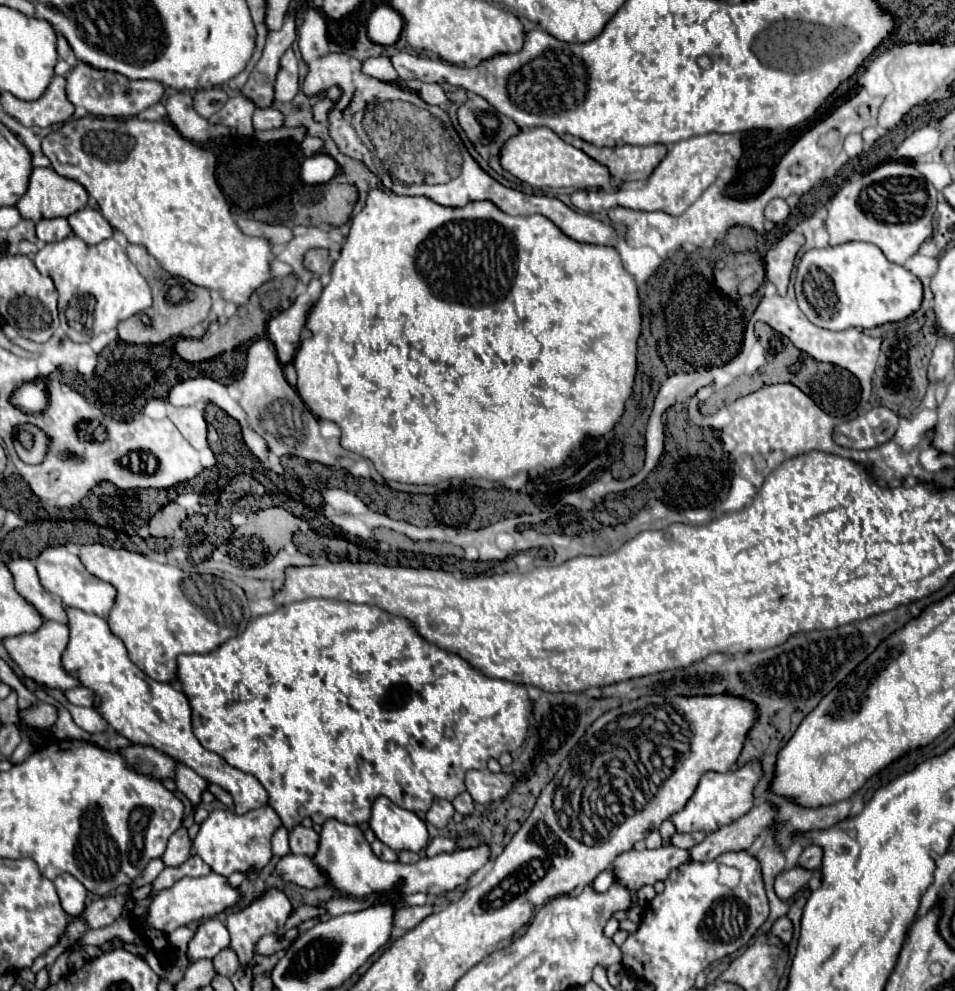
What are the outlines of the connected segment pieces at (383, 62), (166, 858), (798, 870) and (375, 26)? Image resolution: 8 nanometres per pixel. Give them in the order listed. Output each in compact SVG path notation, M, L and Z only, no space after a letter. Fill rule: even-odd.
M383 55L377 58L369 58L364 61L362 71L368 76L386 82L394 81L394 79L398 77L398 73L394 71L394 67L392 67L389 57ZM368 63L372 63L372 65L368 65ZM374 63L376 63L376 67L374 67Z
M180 827L172 833L172 837L168 839L168 849L162 855L162 861L168 867L178 867L182 865L188 857L192 855L192 839L188 837L188 829Z
M794 867L794 869L786 869L776 877L776 895L780 895L780 899L790 899L800 887L804 887L808 881L812 879L812 871L804 869L804 867Z
M387 4L378 5L366 25L369 38L380 45L394 45L402 31L402 15Z

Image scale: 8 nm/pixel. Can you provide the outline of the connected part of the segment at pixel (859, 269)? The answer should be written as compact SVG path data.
M848 241L802 255L796 269L796 297L802 313L822 329L870 329L912 315L920 307L922 283L902 265L890 263L876 245Z

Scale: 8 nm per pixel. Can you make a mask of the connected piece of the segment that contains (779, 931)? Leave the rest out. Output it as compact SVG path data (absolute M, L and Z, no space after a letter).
M780 917L780 919L774 923L774 927L770 929L770 933L772 933L774 937L778 937L782 943L788 943L788 941L792 939L792 923L790 923L786 917Z

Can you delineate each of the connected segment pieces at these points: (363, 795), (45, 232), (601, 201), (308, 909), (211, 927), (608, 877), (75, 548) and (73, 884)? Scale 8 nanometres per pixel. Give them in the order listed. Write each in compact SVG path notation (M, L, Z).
M304 599L276 609L270 615L256 617L248 623L248 627L224 641L218 649L206 655L180 655L176 665L176 679L180 689L190 701L192 707L192 727L194 735L202 743L204 749L218 753L232 767L254 775L262 787L268 791L268 805L278 813L282 825L292 831L292 825L298 825L304 817L310 817L314 823L324 823L334 817L348 825L360 825L370 819L372 803L378 797L388 797L392 803L406 811L426 813L436 799L452 801L456 795L464 793L464 773L470 769L486 769L488 759L498 759L500 753L516 751L522 747L528 733L528 717L530 717L530 699L524 685L516 685L510 681L488 679L480 671L472 669L462 657L452 655L426 639L422 639L410 621L402 617L394 617L372 605L356 605L334 599Z
M56 217L56 219L40 219L36 223L36 235L40 241L44 243L52 243L52 241L62 241L64 237L68 237L72 233L68 219L64 217Z
M706 133L698 137L690 137L686 141L674 143L668 149L668 155L664 161L656 167L652 177L648 179L648 185L644 189L632 191L632 189L620 189L616 195L610 193L594 193L594 191L576 191L572 193L572 205L584 213L598 213L602 209L608 209L612 205L622 205L630 209L640 211L666 211L670 215L682 215L700 195L706 187L710 187L718 173L724 167L734 167L738 159L742 157L742 143L734 135L720 135L720 133Z
M303 905L291 913L288 921L292 921L292 928L296 926L298 927L301 923L308 919L315 916L321 917L324 913L325 909L323 907Z
M206 919L198 929L194 939L188 945L190 961L198 961L200 957L214 957L218 951L226 949L230 943L228 929L218 919Z
M606 869L604 873L600 873L600 875L594 879L592 889L594 889L596 893L604 893L612 883L614 883L614 875L612 875L612 871L610 871L610 869Z
M68 543L64 546L58 547L46 547L38 557L36 557L36 571L38 571L38 577L40 577L40 583L42 587L60 597L64 605L68 607L76 607L76 609L82 609L86 613L94 613L98 617L108 617L106 613L112 609L112 603L114 603L114 597L116 597L116 589L96 577L92 577L84 565L80 563L80 548L79 545L74 543Z
M62 873L54 879L58 897L62 901L64 911L68 911L70 915L80 915L80 911L84 911L84 901L86 901L86 887L72 877L70 873Z

